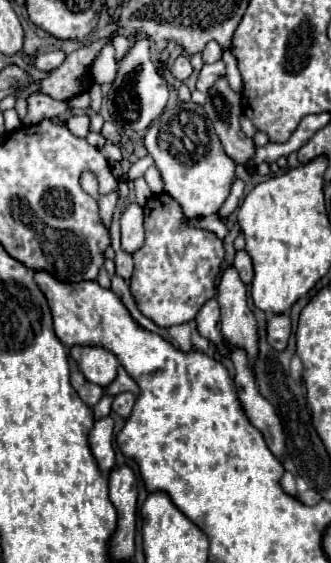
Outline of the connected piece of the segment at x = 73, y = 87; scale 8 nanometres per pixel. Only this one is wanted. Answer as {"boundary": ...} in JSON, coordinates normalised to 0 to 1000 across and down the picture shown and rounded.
{"boundary":[[[296,71],[284,78],[266,78],[218,96],[205,96],[187,117],[145,128],[145,139],[127,142],[121,160],[169,178],[205,178],[205,174],[266,160],[272,142],[266,142],[260,124],[272,121],[284,99],[296,96],[296,89],[314,78],[320,78],[320,71]]]}

